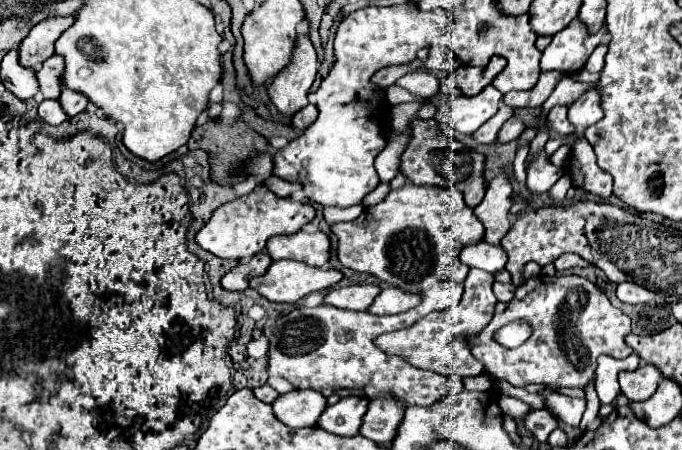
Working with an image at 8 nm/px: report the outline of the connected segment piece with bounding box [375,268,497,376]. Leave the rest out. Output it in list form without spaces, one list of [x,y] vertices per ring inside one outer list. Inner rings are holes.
[[[477,268],[469,270],[469,276],[463,282],[465,292],[457,306],[439,310],[439,312],[431,312],[425,318],[421,318],[419,324],[413,324],[411,328],[383,334],[375,340],[375,344],[385,352],[405,356],[407,362],[415,364],[417,368],[433,370],[439,374],[461,374],[461,376],[481,374],[483,364],[477,362],[471,354],[471,338],[477,336],[477,332],[481,332],[493,316],[493,310],[497,304],[493,290],[491,290],[493,280],[495,278],[489,272],[483,272]]]

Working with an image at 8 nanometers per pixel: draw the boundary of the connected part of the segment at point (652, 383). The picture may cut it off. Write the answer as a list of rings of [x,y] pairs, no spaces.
[[[651,364],[639,366],[633,372],[621,372],[619,374],[621,392],[631,402],[649,400],[655,394],[655,388],[659,386],[659,380],[661,380],[661,372],[655,366],[651,366]]]

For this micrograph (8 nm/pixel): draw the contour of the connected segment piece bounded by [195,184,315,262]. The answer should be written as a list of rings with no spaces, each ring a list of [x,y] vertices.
[[[257,186],[253,192],[235,198],[233,202],[221,204],[205,226],[195,234],[195,242],[219,256],[219,258],[233,258],[239,262],[249,260],[253,254],[259,254],[265,248],[267,238],[277,234],[295,234],[303,224],[315,218],[315,208],[311,204],[299,202],[295,198],[279,198],[267,186]]]

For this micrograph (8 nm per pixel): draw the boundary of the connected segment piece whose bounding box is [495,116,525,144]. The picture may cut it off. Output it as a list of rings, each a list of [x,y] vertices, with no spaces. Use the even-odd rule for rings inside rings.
[[[513,116],[513,118],[507,120],[507,122],[503,124],[503,128],[499,130],[499,136],[497,136],[495,144],[507,144],[507,142],[511,142],[511,140],[517,140],[523,130],[525,130],[523,120],[519,120],[519,118]]]

